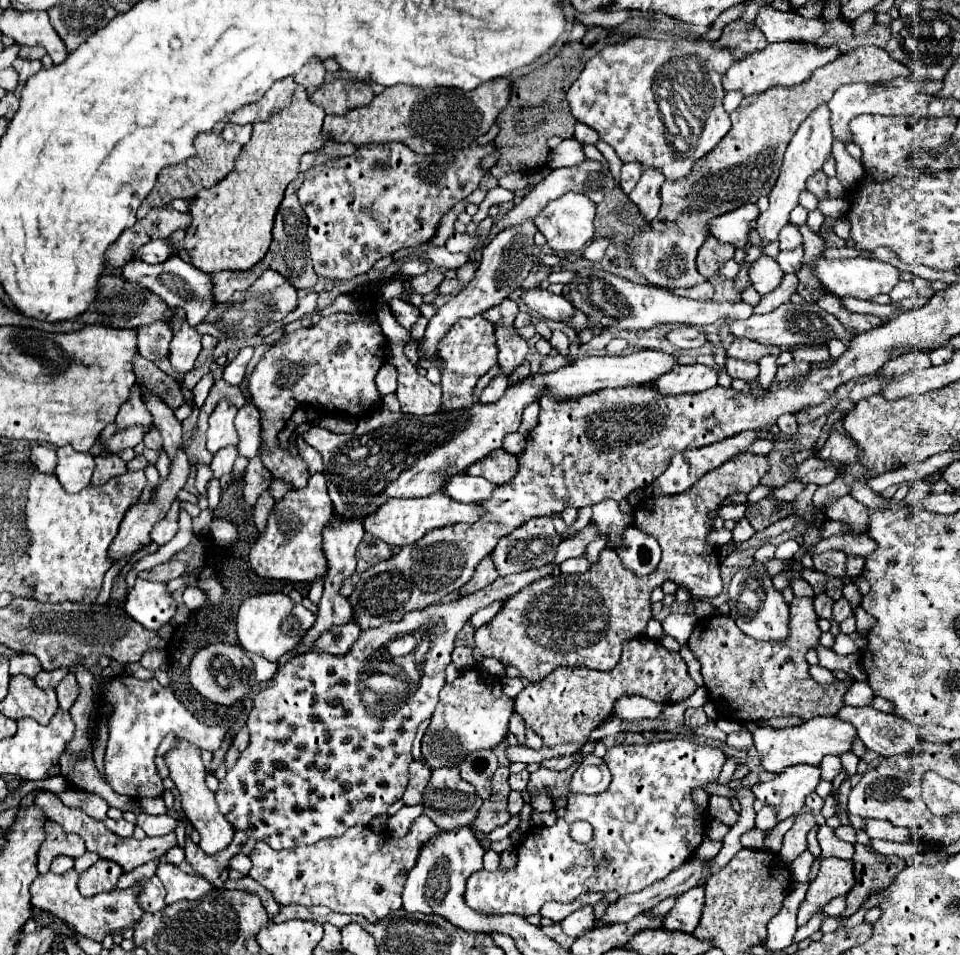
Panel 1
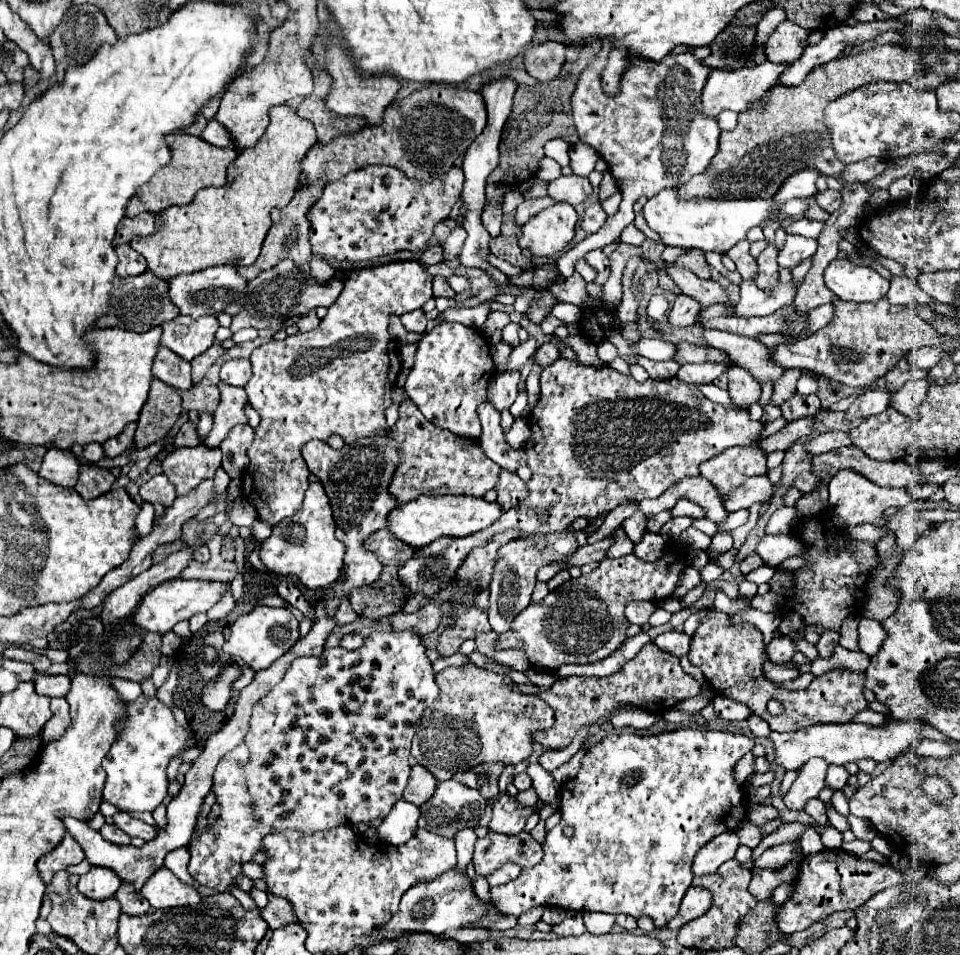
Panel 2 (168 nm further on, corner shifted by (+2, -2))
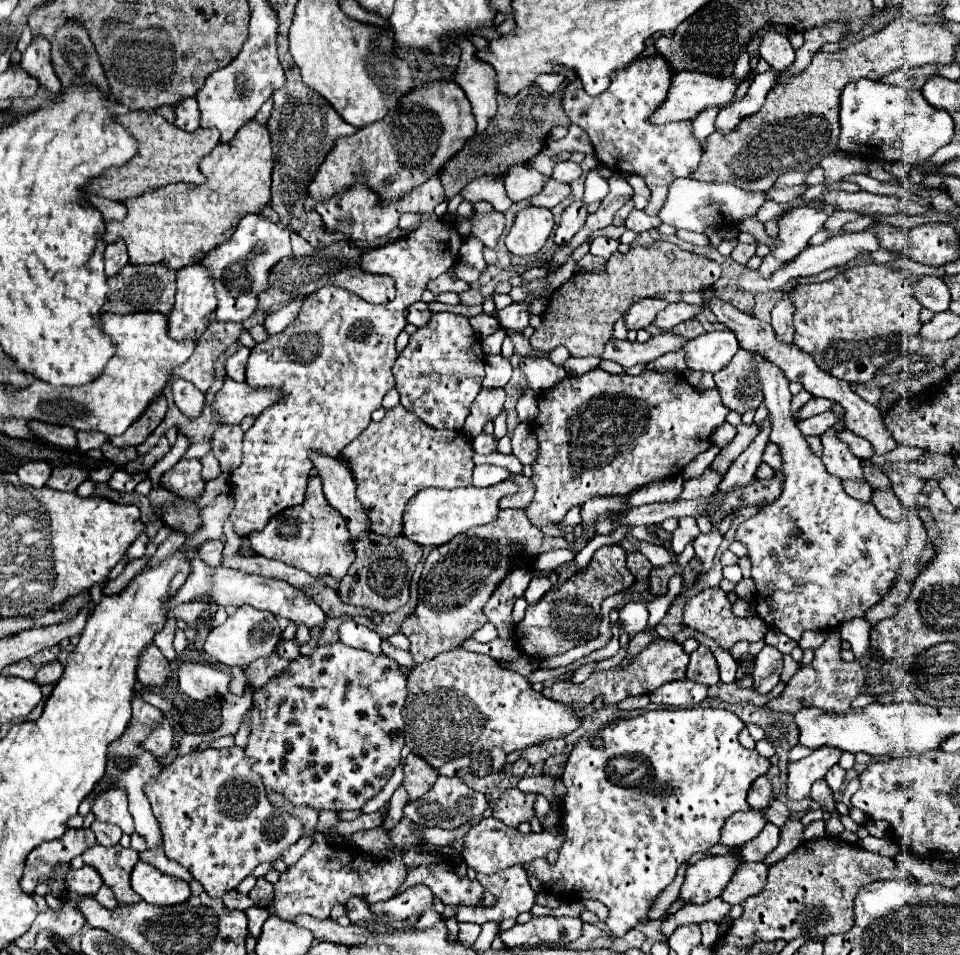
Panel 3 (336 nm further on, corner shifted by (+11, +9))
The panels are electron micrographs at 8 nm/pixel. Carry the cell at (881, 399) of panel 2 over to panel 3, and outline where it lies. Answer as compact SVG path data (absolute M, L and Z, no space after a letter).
M825 412L821 416L813 416L809 420L801 420L797 426L803 432L803 436L821 436L825 430L833 428L839 422L837 412Z

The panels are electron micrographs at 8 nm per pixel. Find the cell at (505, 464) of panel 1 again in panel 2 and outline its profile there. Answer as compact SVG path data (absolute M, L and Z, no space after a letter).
M502 471L496 491L498 491L498 503L504 511L518 507L528 497L526 483L516 473L510 471Z

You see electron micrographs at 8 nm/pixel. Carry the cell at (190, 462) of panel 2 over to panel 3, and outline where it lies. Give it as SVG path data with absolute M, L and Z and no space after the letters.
M199 458L179 460L169 472L163 474L161 482L167 490L175 492L177 496L197 498L203 492L203 486L205 486L205 480L201 478Z

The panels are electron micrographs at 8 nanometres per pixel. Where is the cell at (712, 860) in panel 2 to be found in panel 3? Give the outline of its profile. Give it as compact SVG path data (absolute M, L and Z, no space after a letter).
M735 812L729 822L725 822L725 828L721 830L721 846L741 846L749 840L753 840L761 828L765 826L767 818L763 818L759 812Z

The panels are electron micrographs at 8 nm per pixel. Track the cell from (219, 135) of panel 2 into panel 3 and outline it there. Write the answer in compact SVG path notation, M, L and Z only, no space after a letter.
M185 98L175 106L175 110L177 110L177 120L175 120L177 128L187 132L193 132L199 128L199 106L195 98Z

